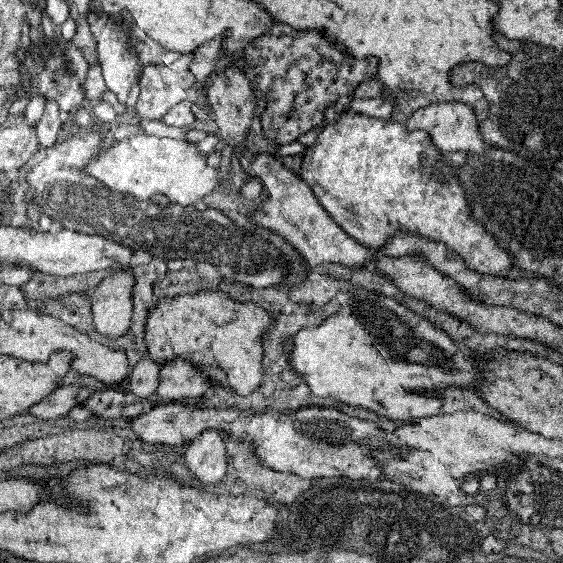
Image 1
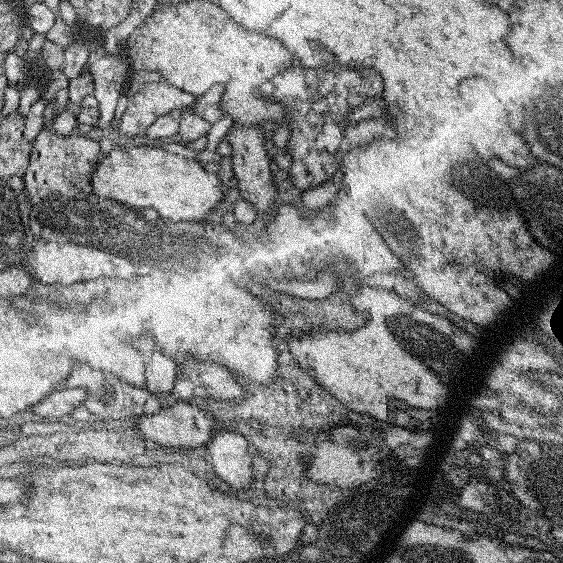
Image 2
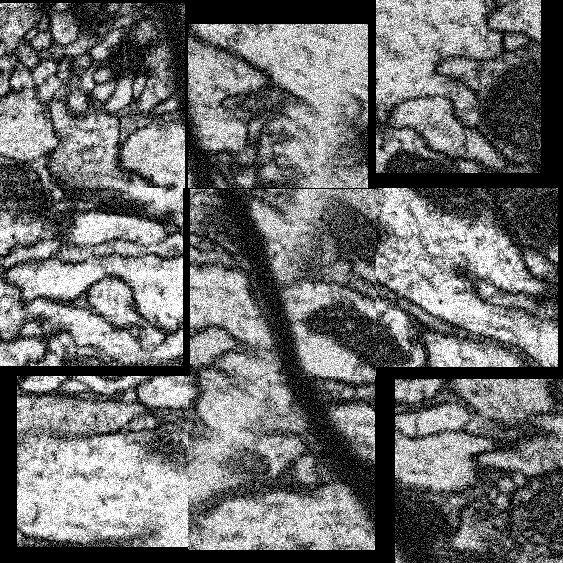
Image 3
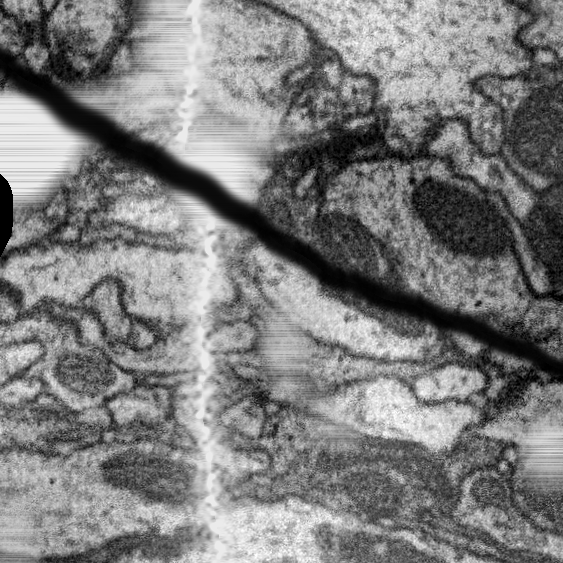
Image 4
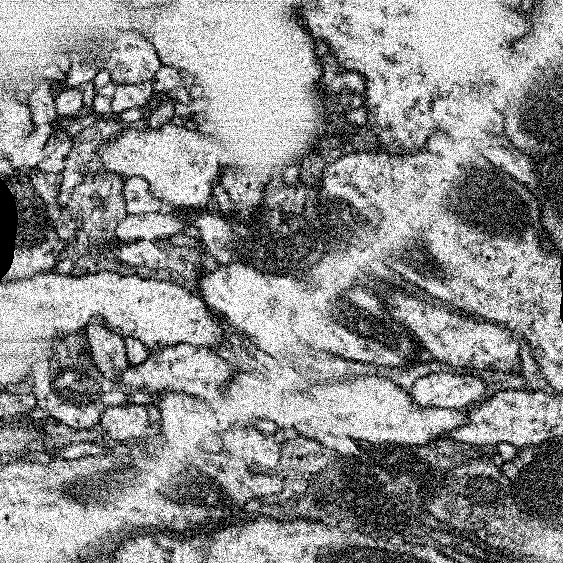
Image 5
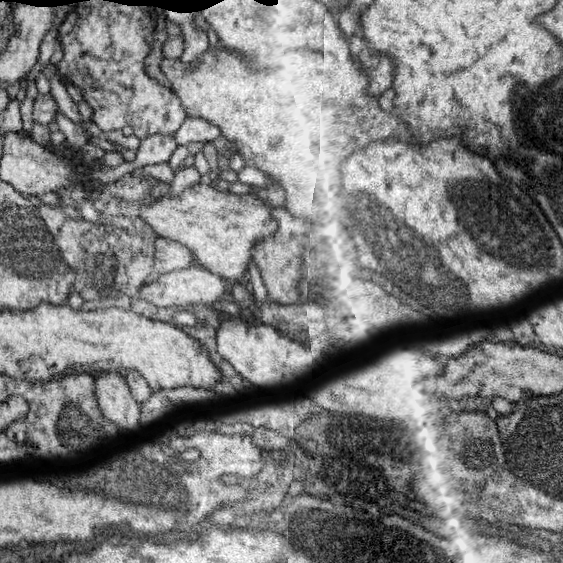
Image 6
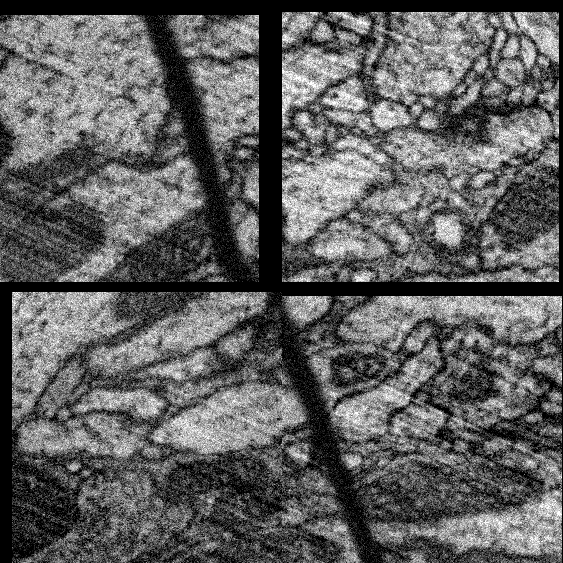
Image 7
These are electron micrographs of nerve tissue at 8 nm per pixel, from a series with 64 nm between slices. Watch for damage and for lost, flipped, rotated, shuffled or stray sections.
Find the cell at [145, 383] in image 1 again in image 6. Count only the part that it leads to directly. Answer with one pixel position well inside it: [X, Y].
[140, 389]

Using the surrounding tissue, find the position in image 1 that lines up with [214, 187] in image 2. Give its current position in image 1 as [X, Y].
[222, 173]

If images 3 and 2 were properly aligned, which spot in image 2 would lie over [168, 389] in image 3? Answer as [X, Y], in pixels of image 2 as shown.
[158, 422]

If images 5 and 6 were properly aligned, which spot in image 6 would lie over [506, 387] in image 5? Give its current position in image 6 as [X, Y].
[498, 339]

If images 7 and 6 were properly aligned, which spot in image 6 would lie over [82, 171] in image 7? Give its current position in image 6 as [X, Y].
[480, 151]

